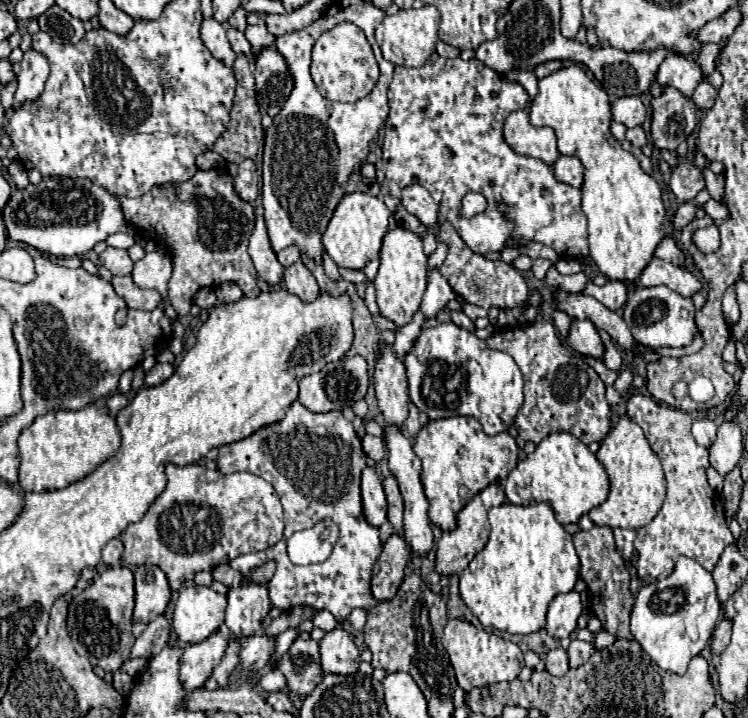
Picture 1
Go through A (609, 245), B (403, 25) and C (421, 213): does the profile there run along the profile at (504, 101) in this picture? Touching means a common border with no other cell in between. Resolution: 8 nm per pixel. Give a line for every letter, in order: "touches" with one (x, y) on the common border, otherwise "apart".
A: touches (587, 221)
B: touches (418, 66)
C: touches (429, 194)

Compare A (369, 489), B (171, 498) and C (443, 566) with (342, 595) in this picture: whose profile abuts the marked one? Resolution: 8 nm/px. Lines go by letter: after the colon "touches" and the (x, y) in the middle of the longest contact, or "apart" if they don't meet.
A: touches (361, 502)
B: touches (267, 482)
C: apart

